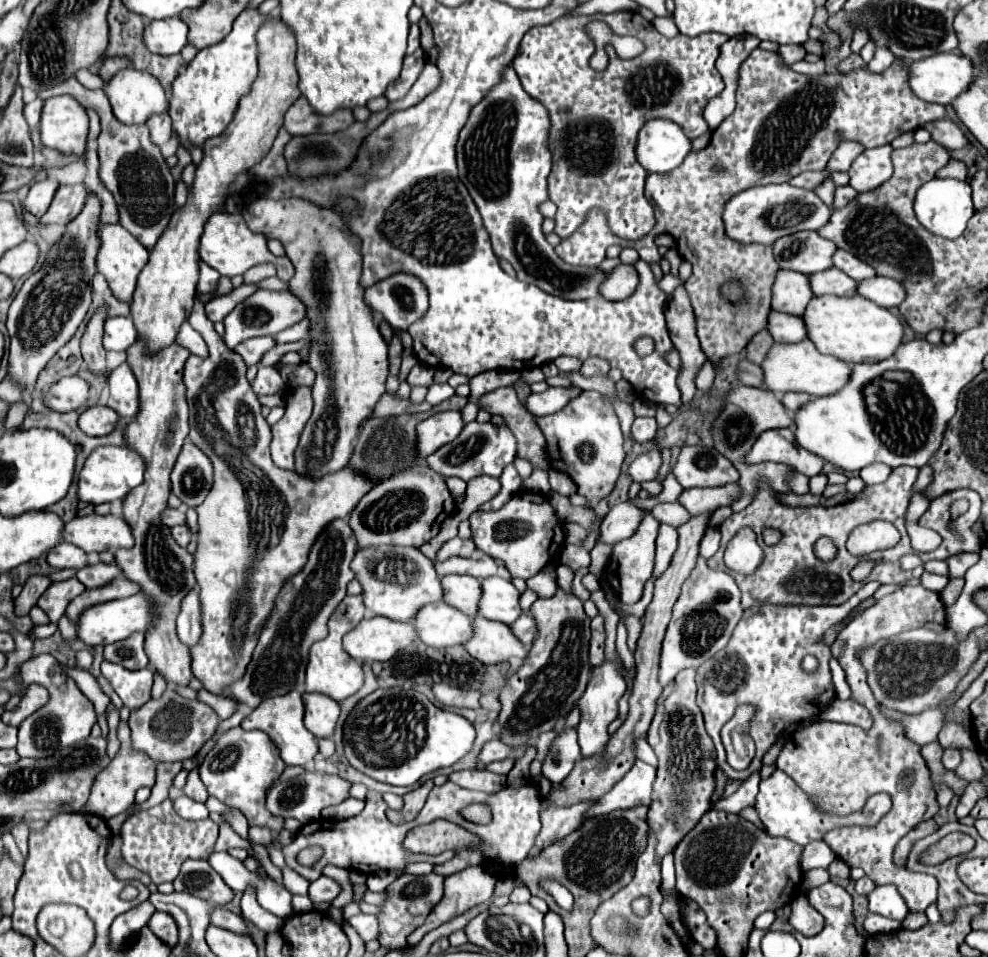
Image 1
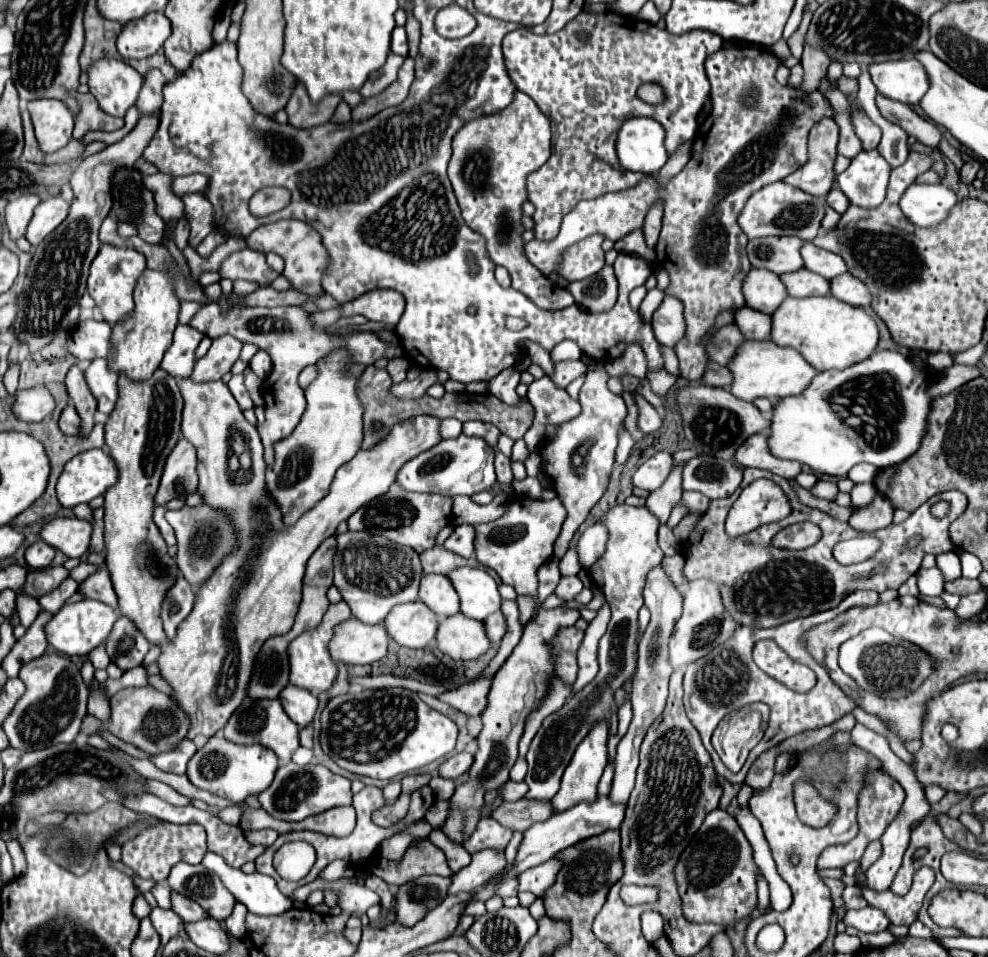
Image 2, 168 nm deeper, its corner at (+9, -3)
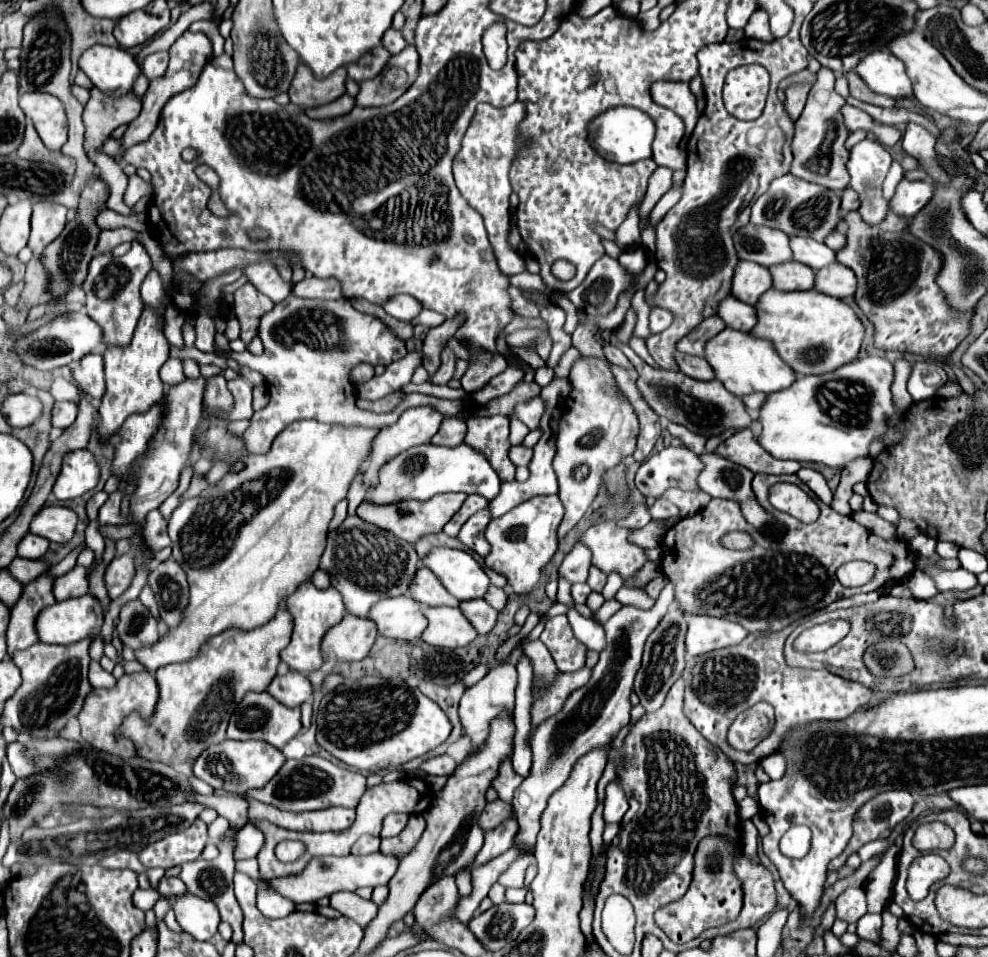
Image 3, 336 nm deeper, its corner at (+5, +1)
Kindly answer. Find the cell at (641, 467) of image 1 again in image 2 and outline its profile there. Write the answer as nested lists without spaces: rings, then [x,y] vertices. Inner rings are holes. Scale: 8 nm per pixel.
[[[657,452],[637,468],[637,472],[633,474],[633,484],[637,488],[653,492],[661,488],[661,484],[667,480],[671,468],[673,468],[673,456],[669,452]]]

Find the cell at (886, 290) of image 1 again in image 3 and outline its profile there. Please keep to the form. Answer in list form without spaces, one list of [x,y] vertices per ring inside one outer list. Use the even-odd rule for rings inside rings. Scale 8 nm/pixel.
[[[835,262],[829,268],[817,270],[815,290],[827,292],[829,296],[835,296],[835,298],[847,298],[847,296],[855,294],[857,278],[855,278],[853,270],[849,270],[847,266]]]

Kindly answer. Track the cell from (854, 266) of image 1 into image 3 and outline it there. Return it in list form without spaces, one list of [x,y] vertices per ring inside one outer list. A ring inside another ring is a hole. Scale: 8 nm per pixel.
[[[791,238],[791,248],[793,248],[793,260],[811,266],[813,270],[821,270],[829,264],[835,262],[835,252],[811,238]]]

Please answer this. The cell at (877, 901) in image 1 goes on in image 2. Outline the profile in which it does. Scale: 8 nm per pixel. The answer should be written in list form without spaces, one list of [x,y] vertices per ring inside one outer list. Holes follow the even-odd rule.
[[[867,906],[867,908],[861,908],[861,910],[847,912],[845,924],[855,926],[859,932],[881,932],[881,930],[887,930],[889,920],[877,908]]]

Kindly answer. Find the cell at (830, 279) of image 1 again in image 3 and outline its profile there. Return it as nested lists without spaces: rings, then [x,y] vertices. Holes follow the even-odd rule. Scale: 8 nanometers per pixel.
[[[801,262],[777,264],[771,268],[771,272],[773,272],[773,288],[781,292],[811,290],[815,286],[815,270]]]

